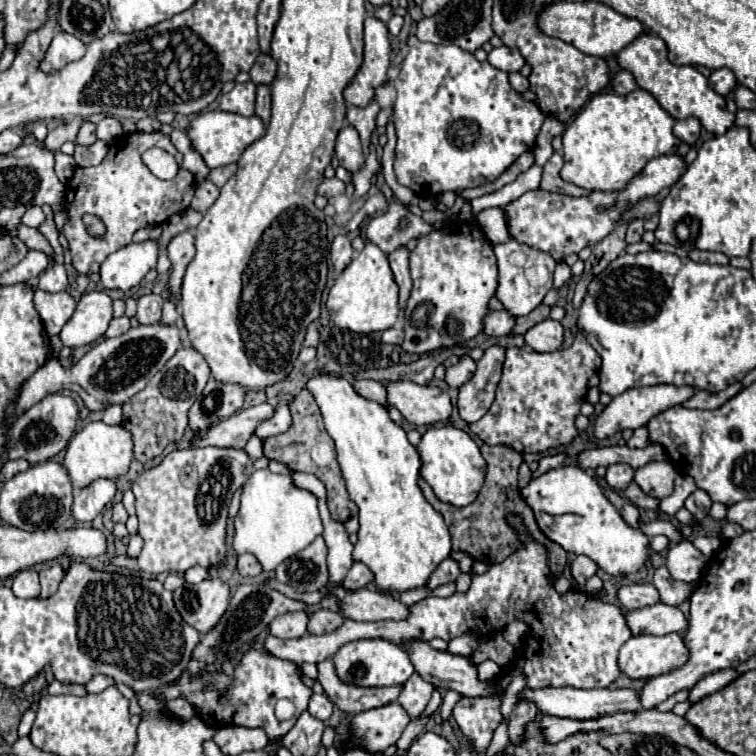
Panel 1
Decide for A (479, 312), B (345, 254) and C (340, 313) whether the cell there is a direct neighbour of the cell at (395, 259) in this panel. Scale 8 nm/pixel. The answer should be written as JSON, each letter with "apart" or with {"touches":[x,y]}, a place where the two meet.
{"A":{"touches":[411,280]},"B":"apart","C":{"touches":[395,281]}}

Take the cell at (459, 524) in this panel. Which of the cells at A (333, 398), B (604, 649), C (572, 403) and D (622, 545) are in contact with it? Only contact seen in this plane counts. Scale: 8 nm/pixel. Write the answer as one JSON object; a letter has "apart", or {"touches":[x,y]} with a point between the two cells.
{"A":{"touches":[437,511]},"B":{"touches":[519,540]},"C":{"touches":[504,445]},"D":{"touches":[539,526]}}

